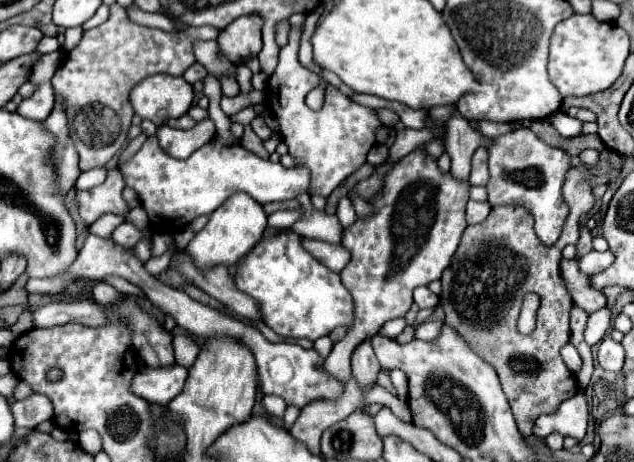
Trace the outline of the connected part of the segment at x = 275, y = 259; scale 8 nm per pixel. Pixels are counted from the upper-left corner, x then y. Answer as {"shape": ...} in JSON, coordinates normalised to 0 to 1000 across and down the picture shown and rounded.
{"shape":[[[462,498],[418,511],[371,580],[374,623],[409,658],[415,697],[440,727],[500,736],[532,706],[557,701],[557,645],[538,615],[535,593],[497,563],[478,537],[478,515]]]}

